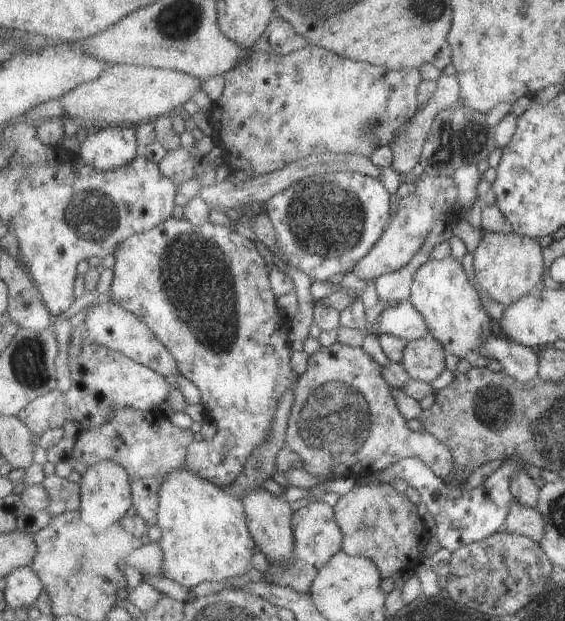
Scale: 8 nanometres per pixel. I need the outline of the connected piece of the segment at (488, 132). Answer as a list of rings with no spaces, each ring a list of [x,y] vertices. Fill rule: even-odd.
[[[458,103],[450,110],[443,110],[434,121],[422,155],[425,173],[435,177],[454,177],[458,169],[473,163],[488,161],[497,149],[495,127],[487,123],[487,114],[469,110],[465,103]]]

